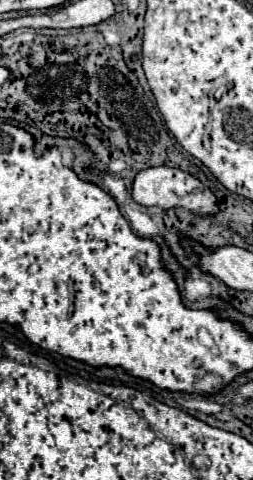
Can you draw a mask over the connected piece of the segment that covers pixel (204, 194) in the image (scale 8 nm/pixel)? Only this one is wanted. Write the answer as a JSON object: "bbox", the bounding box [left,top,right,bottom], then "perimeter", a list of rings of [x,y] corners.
{"bbox":[133,167,219,215],"perimeter":[[[151,167],[151,169],[145,169],[141,173],[137,173],[135,181],[133,181],[133,199],[139,203],[139,205],[145,205],[145,207],[161,207],[161,209],[175,209],[175,207],[183,207],[195,215],[217,215],[219,213],[219,205],[217,205],[217,197],[211,193],[211,191],[205,191],[205,185],[181,171],[181,169],[173,169],[173,167]]]}

